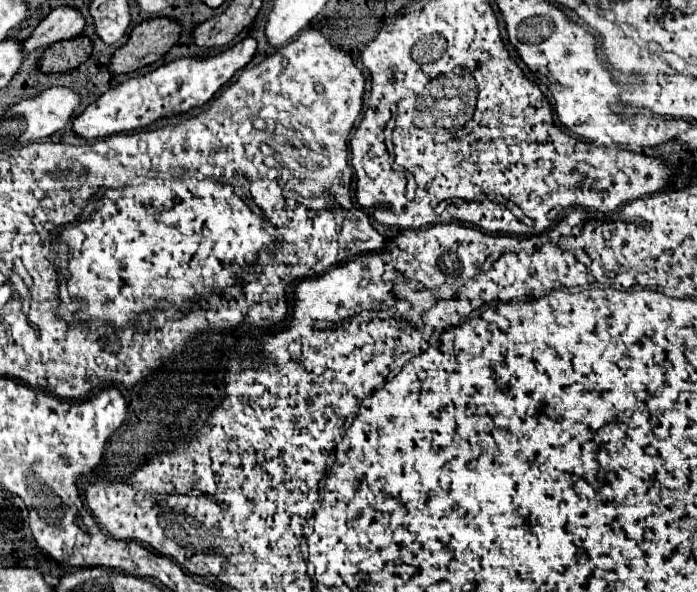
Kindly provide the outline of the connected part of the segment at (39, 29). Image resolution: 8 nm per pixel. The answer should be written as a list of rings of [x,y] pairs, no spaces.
[[[58,6],[54,8],[32,32],[28,40],[24,40],[26,54],[40,48],[50,46],[60,40],[70,40],[74,36],[80,36],[86,26],[86,20],[82,12],[74,6]]]

